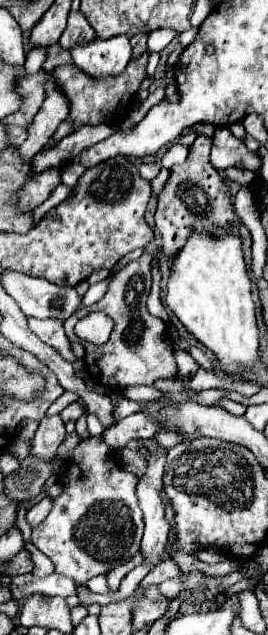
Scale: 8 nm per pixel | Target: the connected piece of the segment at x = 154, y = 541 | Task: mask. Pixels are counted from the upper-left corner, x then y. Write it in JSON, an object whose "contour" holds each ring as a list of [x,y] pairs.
{"contour":[[[151,452],[149,468],[137,484],[139,508],[143,510],[143,518],[145,518],[145,534],[139,552],[143,556],[143,562],[151,566],[157,566],[165,558],[165,544],[169,534],[163,500],[159,496],[159,490],[163,488],[163,480],[161,480],[163,466],[165,466],[165,454]]]}

